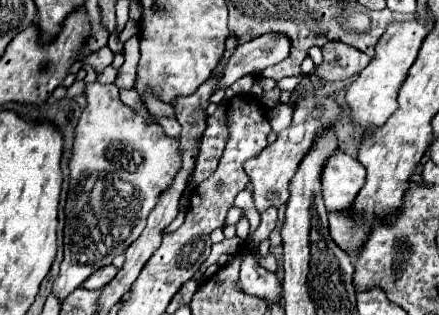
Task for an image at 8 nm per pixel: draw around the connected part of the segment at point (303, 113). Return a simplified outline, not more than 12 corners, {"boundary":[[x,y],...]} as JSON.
{"boundary":[[335,96],[297,100],[291,126],[243,168],[255,208],[279,208],[321,130],[335,128]]}

